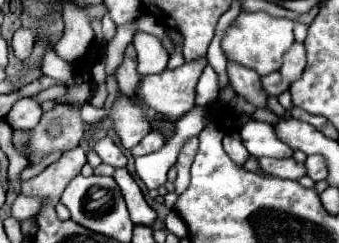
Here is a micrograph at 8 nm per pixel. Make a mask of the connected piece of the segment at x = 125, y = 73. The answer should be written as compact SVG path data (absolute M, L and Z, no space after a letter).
M128 44L126 52L124 52L124 60L122 64L116 68L116 80L120 84L120 92L128 98L134 98L136 94L136 86L140 82L140 76L136 72L136 51L132 44Z

